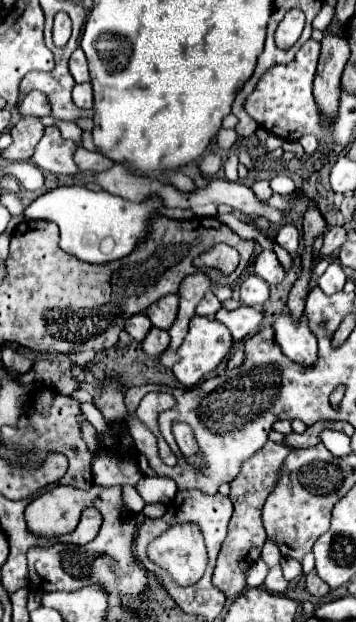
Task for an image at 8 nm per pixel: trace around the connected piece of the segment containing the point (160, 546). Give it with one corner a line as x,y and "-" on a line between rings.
176,524
148,546
152,562
162,566
180,586
196,584
208,563
207,550
196,524

